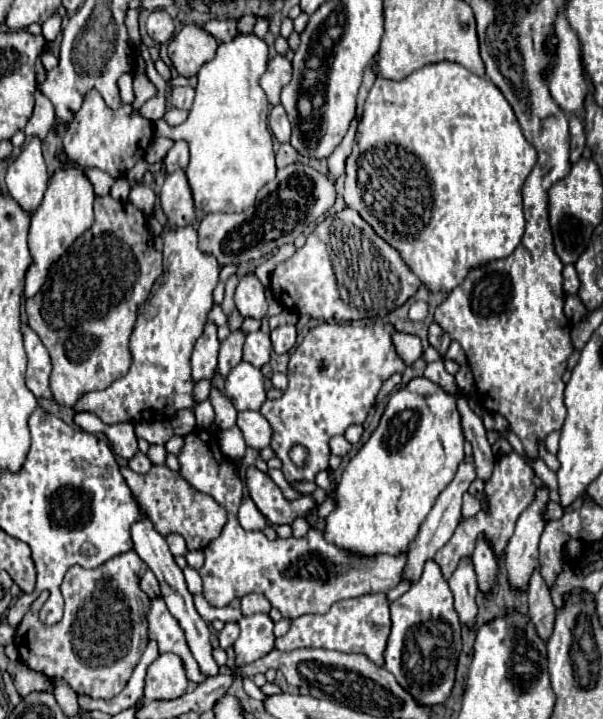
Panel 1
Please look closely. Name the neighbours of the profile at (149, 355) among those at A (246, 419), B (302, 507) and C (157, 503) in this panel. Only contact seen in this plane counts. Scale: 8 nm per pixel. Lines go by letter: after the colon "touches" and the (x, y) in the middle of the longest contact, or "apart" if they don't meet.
A: apart
B: apart
C: apart

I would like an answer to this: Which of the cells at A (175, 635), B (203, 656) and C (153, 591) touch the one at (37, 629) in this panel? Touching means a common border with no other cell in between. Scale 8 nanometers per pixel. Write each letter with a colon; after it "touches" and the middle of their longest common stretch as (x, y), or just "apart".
A: touches (146, 618)
B: touches (140, 558)
C: touches (140, 585)

